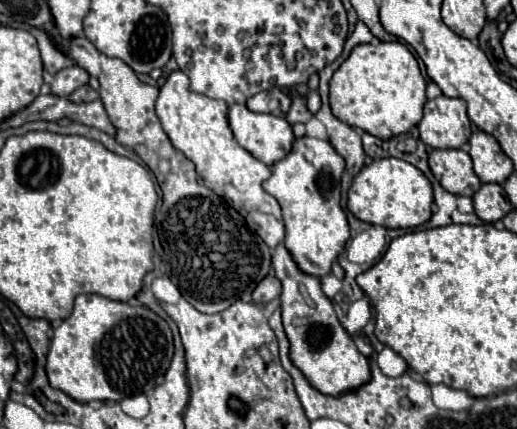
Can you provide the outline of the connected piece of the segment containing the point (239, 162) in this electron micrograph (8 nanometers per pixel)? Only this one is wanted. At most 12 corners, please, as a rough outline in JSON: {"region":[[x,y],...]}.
{"region":[[173,71],[155,113],[201,183],[271,249],[285,237],[271,169],[235,141],[229,105]]}

